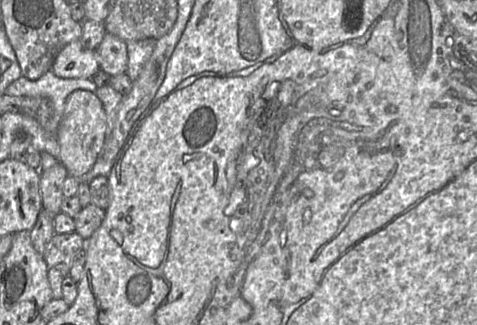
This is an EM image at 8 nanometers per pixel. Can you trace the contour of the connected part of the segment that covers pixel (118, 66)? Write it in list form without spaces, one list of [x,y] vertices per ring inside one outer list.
[[[106,32],[95,49],[97,61],[102,71],[111,76],[125,74],[128,67],[127,46],[124,41]]]

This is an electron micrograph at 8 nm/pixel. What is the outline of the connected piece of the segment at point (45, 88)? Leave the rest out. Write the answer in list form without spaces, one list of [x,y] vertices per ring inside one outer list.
[[[51,70],[46,71],[39,79],[29,80],[23,76],[13,81],[5,90],[10,96],[44,96],[49,98],[58,115],[63,115],[67,97],[76,90],[94,92],[96,84],[85,78],[60,78]]]

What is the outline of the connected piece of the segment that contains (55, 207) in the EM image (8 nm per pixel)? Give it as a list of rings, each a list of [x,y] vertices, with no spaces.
[[[58,162],[56,165],[40,170],[40,192],[42,195],[43,208],[51,215],[61,213],[61,203],[63,201],[63,185],[68,175],[65,166]]]

